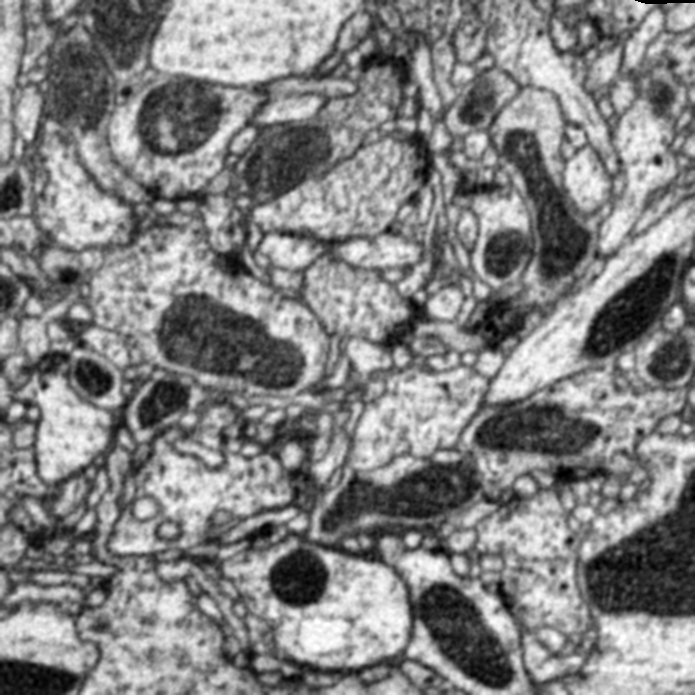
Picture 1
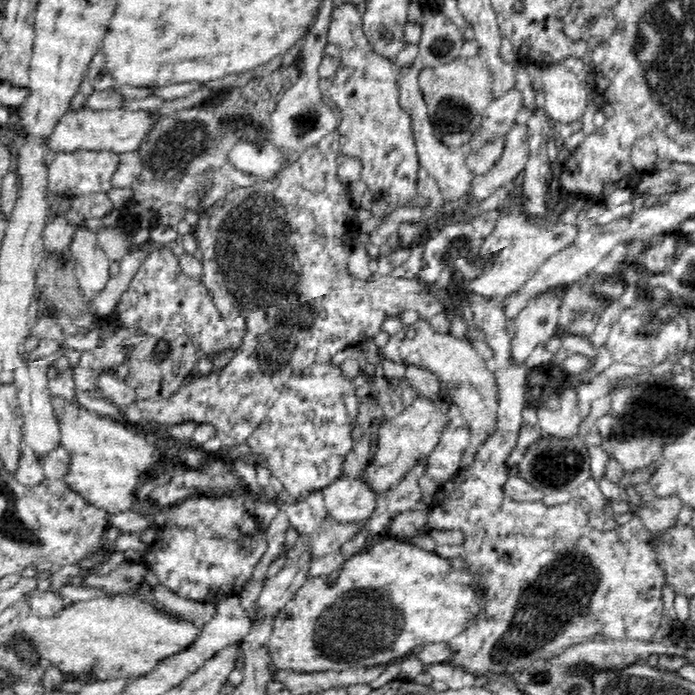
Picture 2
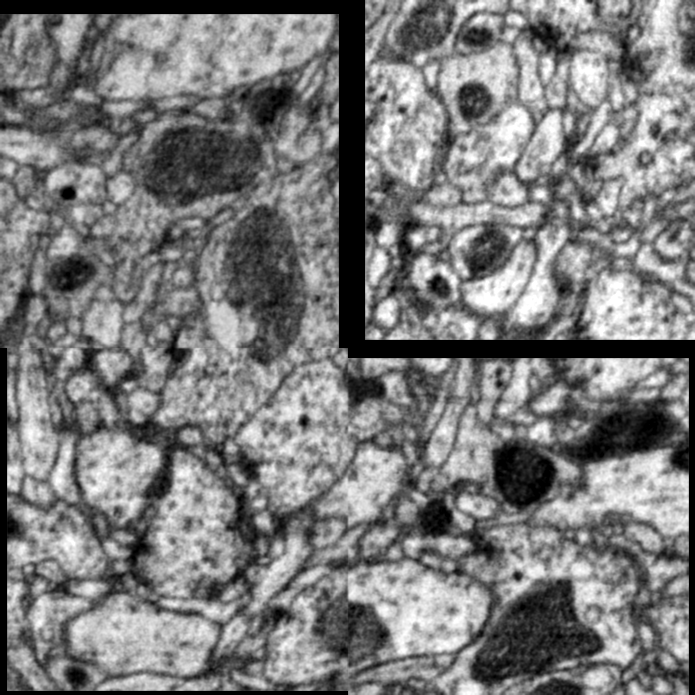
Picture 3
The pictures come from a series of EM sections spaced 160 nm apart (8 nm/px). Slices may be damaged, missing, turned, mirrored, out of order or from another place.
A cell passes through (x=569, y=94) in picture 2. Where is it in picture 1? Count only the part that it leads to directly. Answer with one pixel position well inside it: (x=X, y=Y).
(x=645, y=134)

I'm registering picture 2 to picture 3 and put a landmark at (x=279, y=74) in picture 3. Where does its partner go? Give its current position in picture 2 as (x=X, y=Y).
(x=276, y=64)

